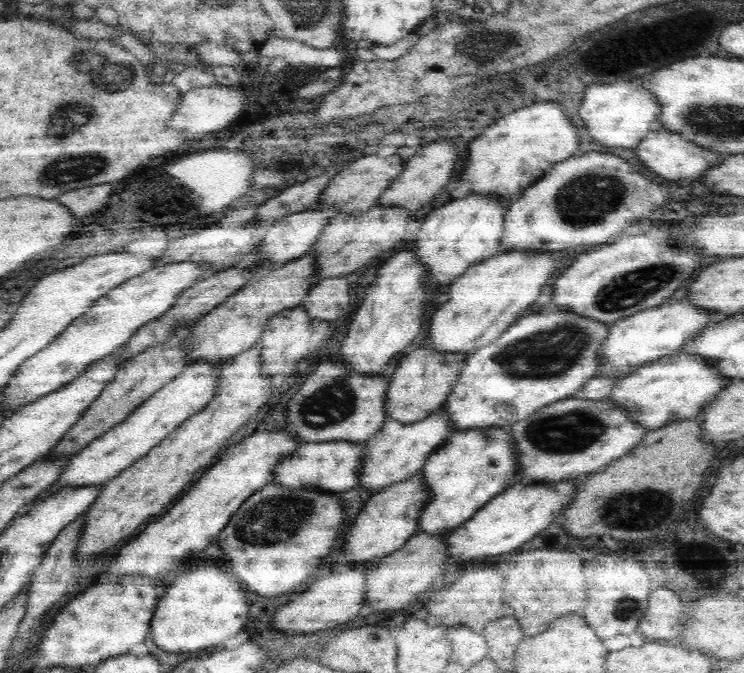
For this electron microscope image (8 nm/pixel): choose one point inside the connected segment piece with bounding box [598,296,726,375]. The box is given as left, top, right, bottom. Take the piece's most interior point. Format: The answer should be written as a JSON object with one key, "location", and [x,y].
{"location":[663,330]}

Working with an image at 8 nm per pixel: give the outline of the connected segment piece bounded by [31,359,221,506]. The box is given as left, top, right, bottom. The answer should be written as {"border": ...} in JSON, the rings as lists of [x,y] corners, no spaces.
{"border":[[[204,359],[186,363],[184,370],[181,370],[181,373],[176,378],[173,378],[160,390],[157,390],[128,418],[124,419],[124,422],[111,428],[108,432],[104,432],[104,434],[90,442],[90,444],[87,444],[78,453],[70,455],[66,466],[64,466],[64,470],[62,470],[62,474],[60,474],[60,480],[56,482],[52,489],[45,491],[40,497],[36,498],[31,505],[34,506],[35,502],[42,502],[42,500],[48,498],[48,496],[52,496],[52,493],[66,490],[66,488],[102,485],[110,479],[113,479],[117,474],[120,474],[123,470],[126,470],[129,466],[132,466],[140,457],[146,456],[151,448],[158,446],[158,444],[171,432],[174,432],[182,422],[186,422],[190,416],[194,416],[194,414],[200,412],[206,404],[210,404],[210,400],[212,400],[212,398],[216,396],[216,392],[218,392],[218,374],[220,374],[220,370],[221,366],[214,367],[214,365],[210,365],[208,361],[204,361]]]}

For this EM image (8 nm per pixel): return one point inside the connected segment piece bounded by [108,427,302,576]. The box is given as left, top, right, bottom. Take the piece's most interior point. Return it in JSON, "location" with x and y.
{"location":[225,487]}

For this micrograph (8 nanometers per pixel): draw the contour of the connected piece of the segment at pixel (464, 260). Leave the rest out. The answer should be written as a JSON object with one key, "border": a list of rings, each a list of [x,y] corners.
{"border":[[[470,193],[460,200],[452,200],[448,204],[444,204],[442,208],[434,210],[432,214],[426,216],[424,224],[422,224],[419,232],[414,236],[413,250],[416,257],[424,263],[426,271],[428,271],[428,281],[432,285],[448,285],[456,277],[462,276],[472,265],[480,263],[480,260],[486,260],[494,254],[502,252],[502,238],[504,236],[504,212],[506,212],[506,204],[510,200],[502,200],[502,197],[494,195],[480,195]]]}

